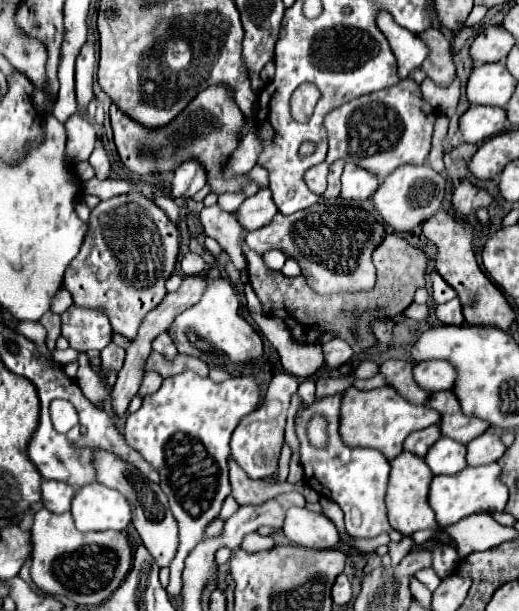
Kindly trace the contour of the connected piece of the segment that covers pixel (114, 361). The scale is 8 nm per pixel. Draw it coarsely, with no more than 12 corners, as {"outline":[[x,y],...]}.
{"outline":[[114,341],[100,351],[102,377],[106,369],[118,373],[124,363],[124,349]]}

